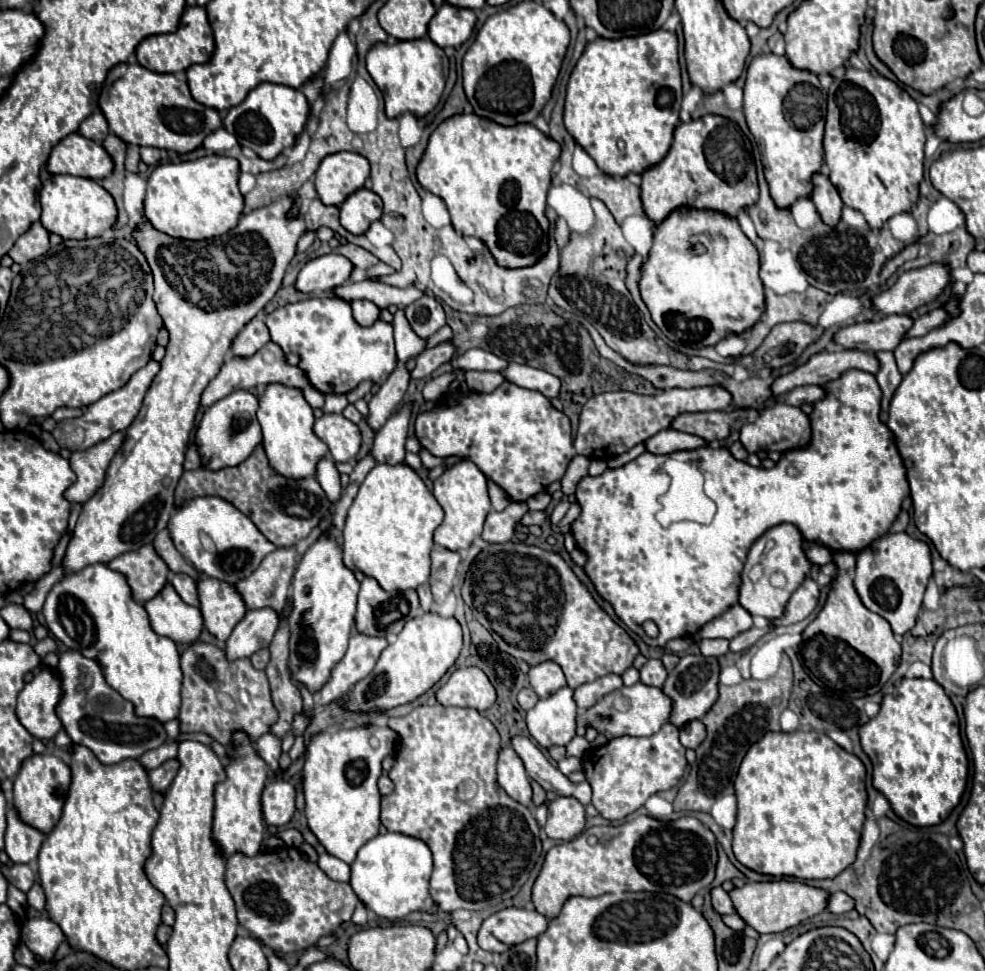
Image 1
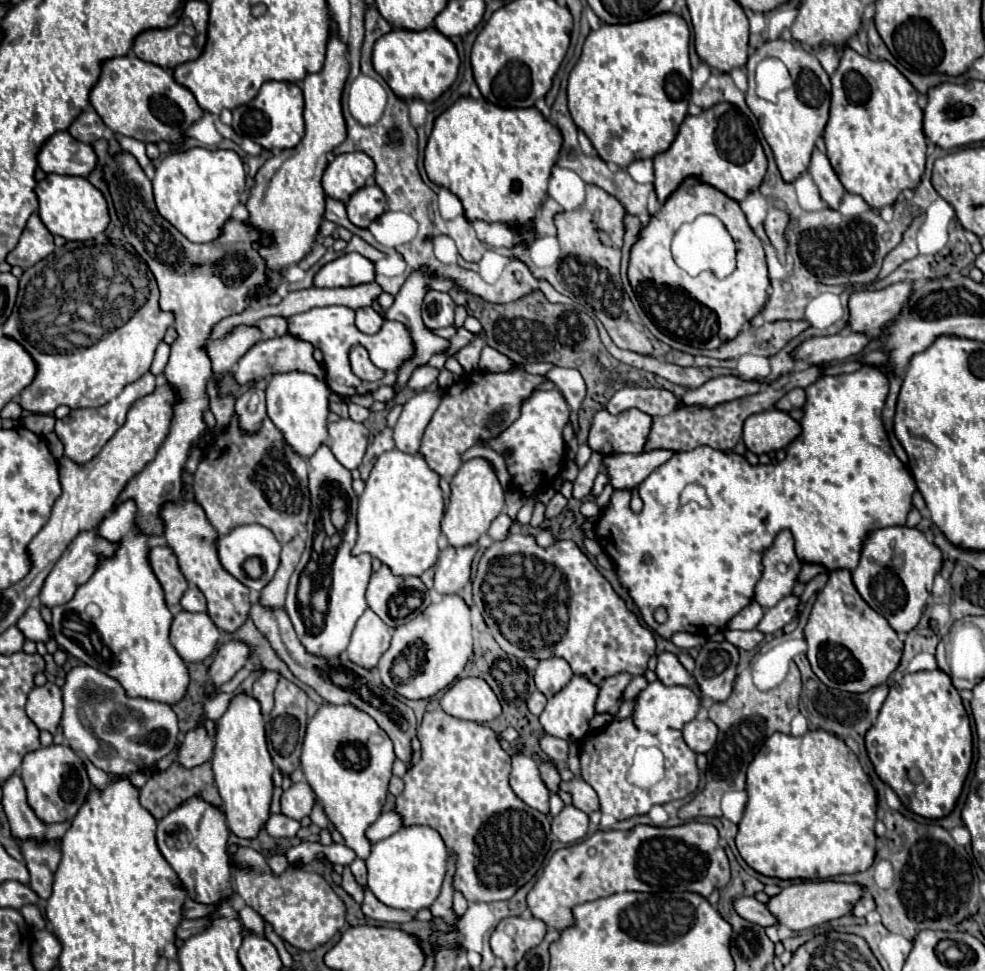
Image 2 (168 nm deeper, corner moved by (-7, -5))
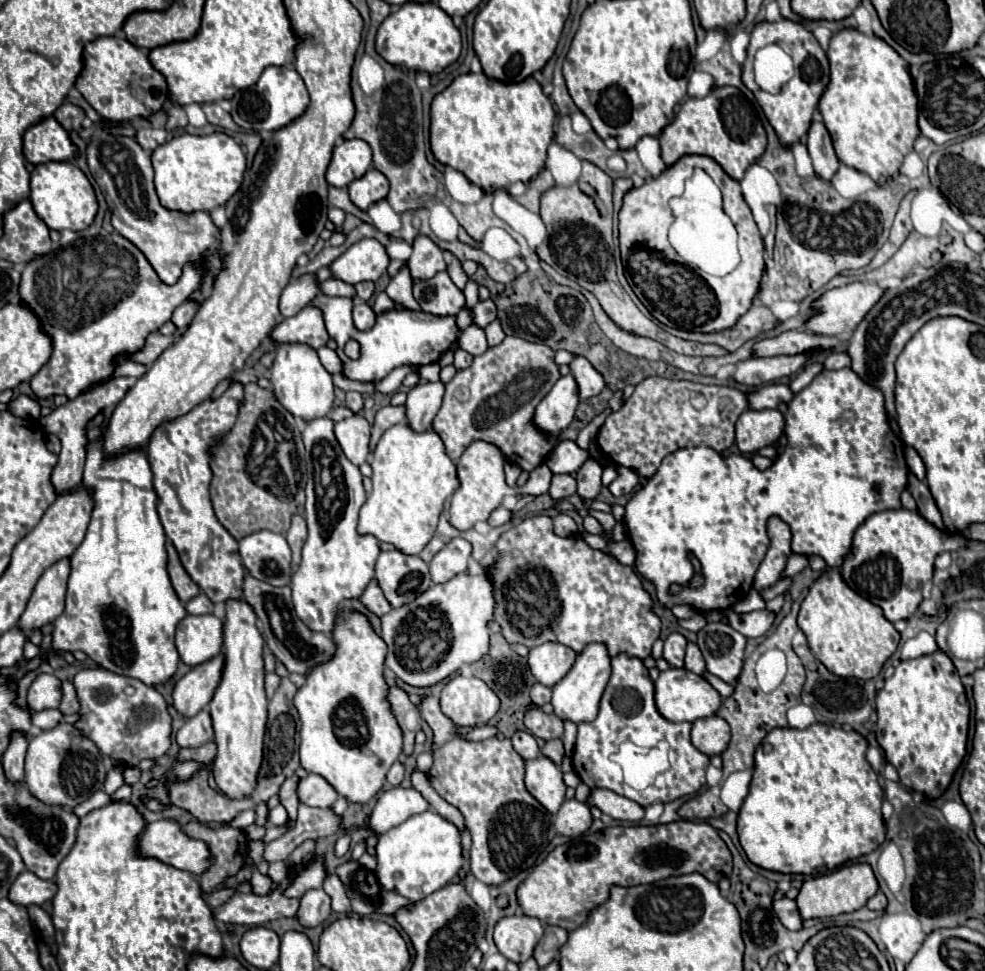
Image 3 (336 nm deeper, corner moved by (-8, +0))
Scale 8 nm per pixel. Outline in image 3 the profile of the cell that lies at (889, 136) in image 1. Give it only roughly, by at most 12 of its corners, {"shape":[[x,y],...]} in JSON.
{"shape":[[857,28],[819,100],[837,158],[875,182],[919,136],[909,64]]}

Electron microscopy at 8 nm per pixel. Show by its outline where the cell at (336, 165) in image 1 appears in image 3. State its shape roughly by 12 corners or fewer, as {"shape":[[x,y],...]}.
{"shape":[[345,140],[333,150],[327,182],[343,188],[371,164],[365,140]]}

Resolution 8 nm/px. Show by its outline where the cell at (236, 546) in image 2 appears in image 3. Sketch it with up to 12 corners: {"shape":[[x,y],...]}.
{"shape":[[261,530],[239,542],[243,566],[271,586],[291,582],[285,536]]}

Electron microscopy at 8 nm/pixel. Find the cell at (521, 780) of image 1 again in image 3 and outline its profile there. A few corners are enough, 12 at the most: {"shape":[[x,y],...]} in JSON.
{"shape":[[549,758],[527,760],[527,790],[555,814],[565,800],[563,772]]}

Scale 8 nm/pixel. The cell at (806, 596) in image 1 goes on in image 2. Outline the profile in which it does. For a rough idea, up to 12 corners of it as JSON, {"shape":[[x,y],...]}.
{"shape":[[788,595],[768,609],[758,631],[772,635],[798,617],[800,597]]}

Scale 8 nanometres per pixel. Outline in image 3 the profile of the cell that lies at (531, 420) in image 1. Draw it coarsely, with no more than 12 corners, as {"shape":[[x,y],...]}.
{"shape":[[561,376],[537,406],[535,424],[557,440],[573,420],[579,390]]}

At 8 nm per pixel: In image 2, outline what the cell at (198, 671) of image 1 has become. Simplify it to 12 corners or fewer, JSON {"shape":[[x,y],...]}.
{"shape":[[264,671],[250,689],[264,717],[274,707],[280,673]]}

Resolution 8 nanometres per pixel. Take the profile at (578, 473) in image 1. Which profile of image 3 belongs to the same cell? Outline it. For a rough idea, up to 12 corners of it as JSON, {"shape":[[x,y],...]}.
{"shape":[[589,458],[577,470],[577,494],[593,500],[603,466]]}

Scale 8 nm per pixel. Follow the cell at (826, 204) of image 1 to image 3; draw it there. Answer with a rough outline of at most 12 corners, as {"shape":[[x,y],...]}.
{"shape":[[811,122],[805,146],[815,174],[831,180],[839,168],[823,122]]}

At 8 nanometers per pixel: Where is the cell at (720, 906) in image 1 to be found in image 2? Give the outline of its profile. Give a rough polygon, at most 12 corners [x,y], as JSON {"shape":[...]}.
{"shape":[[754,897],[734,901],[736,913],[760,927],[776,925],[764,903]]}

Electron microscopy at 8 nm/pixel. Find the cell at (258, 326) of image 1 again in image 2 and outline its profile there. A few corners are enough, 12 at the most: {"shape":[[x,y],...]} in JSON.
{"shape":[[266,317],[256,323],[264,339],[288,333],[284,317]]}

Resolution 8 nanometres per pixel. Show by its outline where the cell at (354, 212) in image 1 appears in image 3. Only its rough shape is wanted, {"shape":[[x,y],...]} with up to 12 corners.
{"shape":[[375,168],[349,184],[351,202],[367,210],[389,192],[389,180]]}

